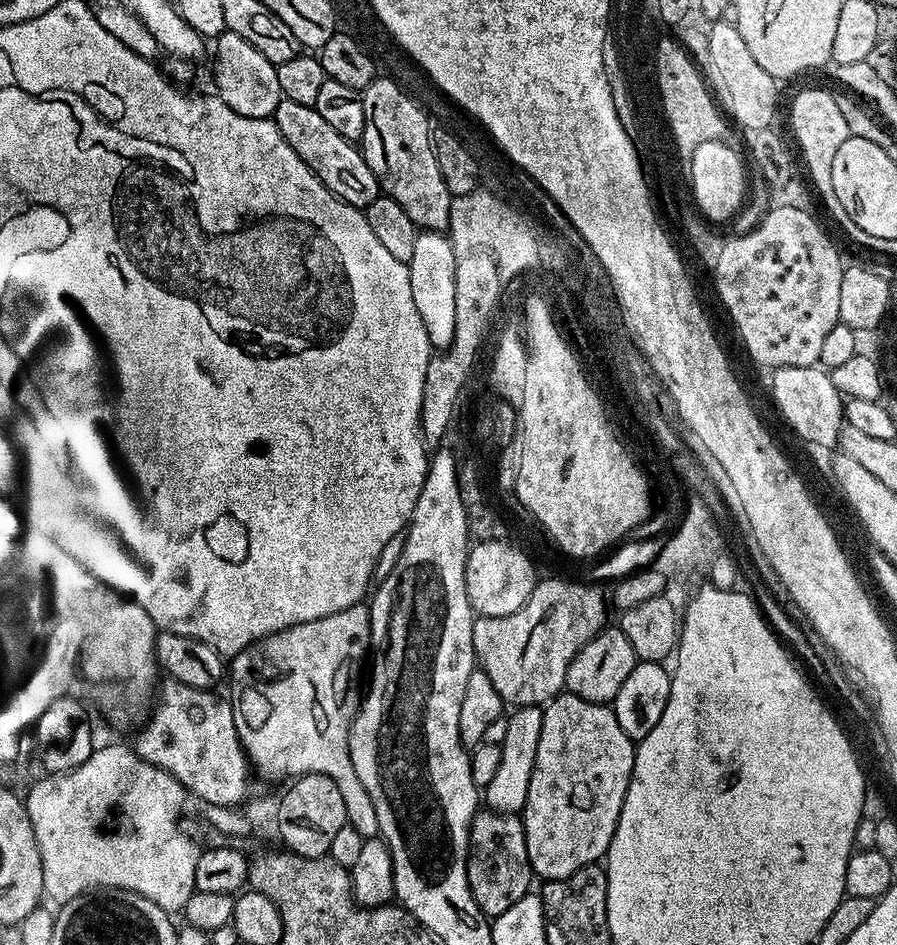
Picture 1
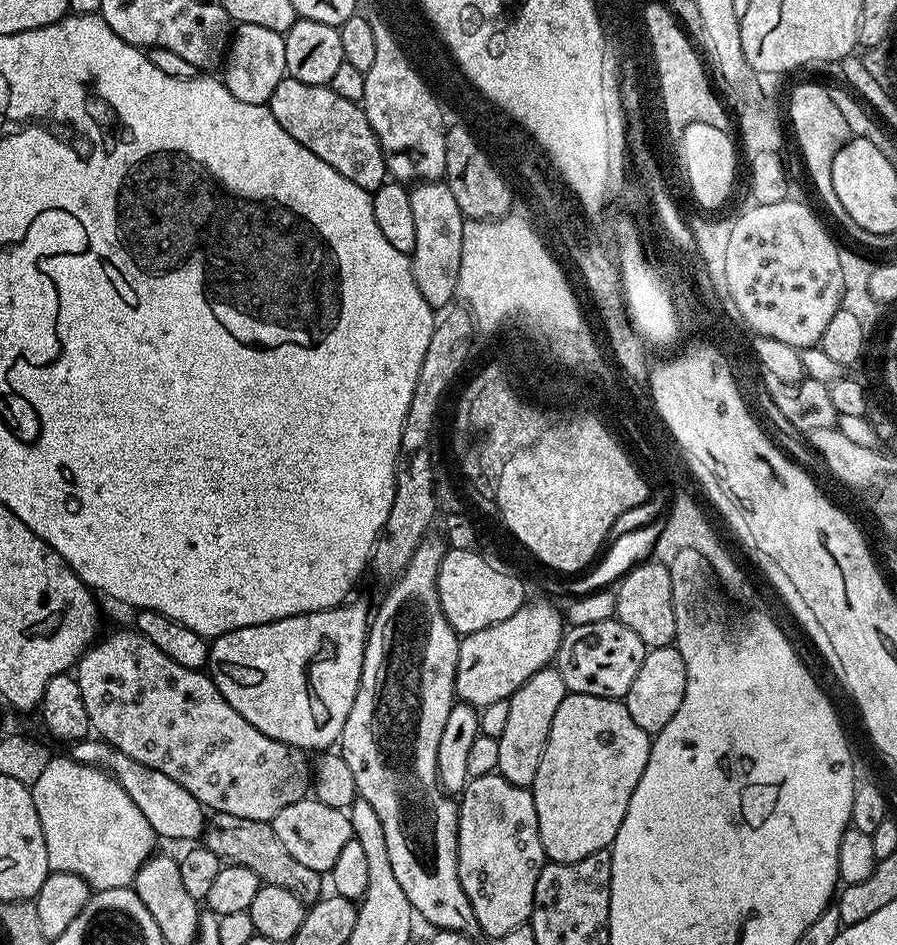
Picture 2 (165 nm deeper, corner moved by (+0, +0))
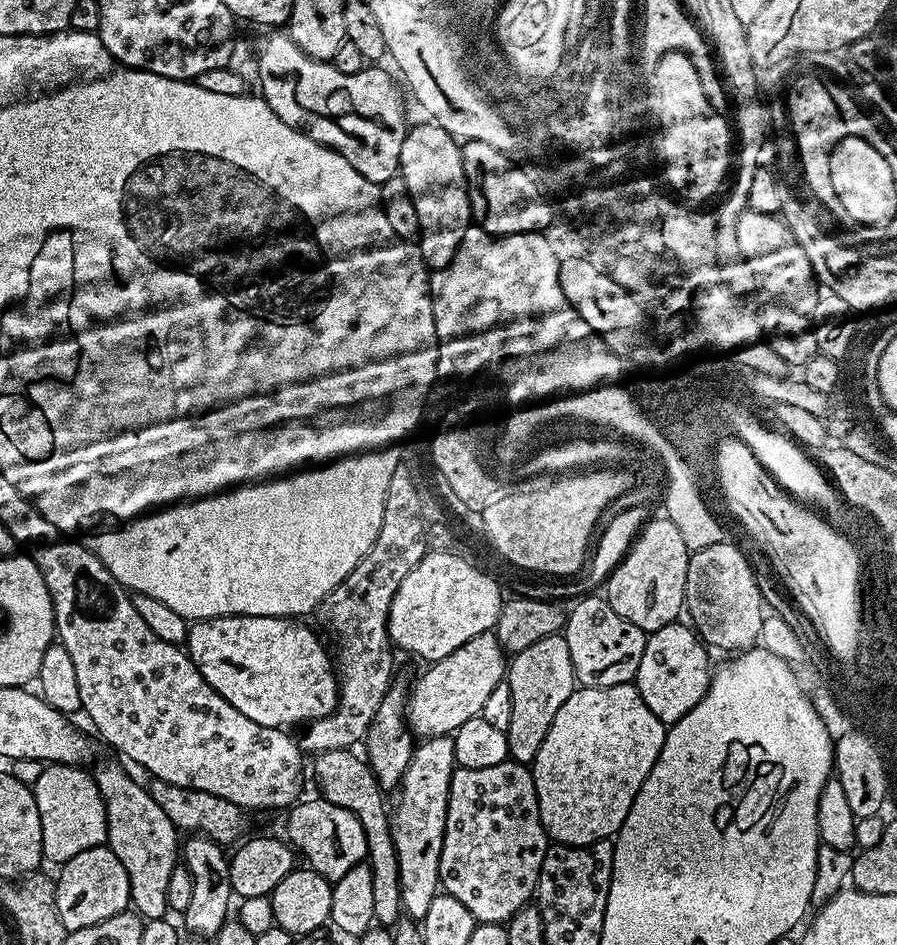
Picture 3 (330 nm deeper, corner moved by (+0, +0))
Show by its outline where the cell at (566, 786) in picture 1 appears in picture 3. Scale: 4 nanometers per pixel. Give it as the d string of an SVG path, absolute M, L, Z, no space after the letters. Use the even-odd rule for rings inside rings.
M635 683L605 688L577 687L570 698L558 706L558 714L554 714L554 722L550 730L546 730L546 738L542 738L542 746L538 746L538 754L530 765L542 826L549 841L586 846L615 837L662 750L665 731L666 725L654 718L650 706L642 702Z

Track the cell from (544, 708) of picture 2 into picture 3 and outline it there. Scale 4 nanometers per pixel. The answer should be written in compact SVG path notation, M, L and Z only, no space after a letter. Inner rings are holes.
M563 635L547 636L515 653L506 668L506 683L510 686L510 698L514 698L514 714L510 714L507 731L508 755L517 764L531 765L542 738L546 738L546 730L554 722L554 714L558 714L558 706L578 687L570 662L570 646L566 646Z

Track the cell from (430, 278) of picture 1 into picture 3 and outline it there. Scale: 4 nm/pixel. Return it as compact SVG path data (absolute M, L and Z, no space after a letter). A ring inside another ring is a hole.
M425 122L409 127L402 142L400 155L400 170L398 175L406 182L406 190L410 190L410 198L414 198L414 210L418 210L420 223L420 239L418 247L425 264L429 269L444 268L454 258L466 230L473 223L472 207L468 197L468 183L466 174L462 170L461 145L458 140L447 133L446 130L433 122Z

